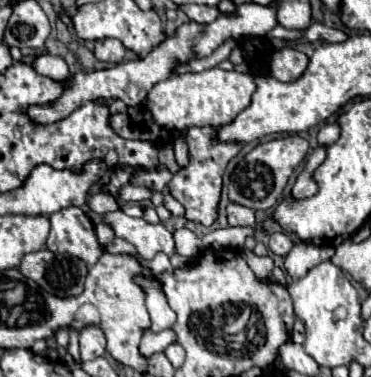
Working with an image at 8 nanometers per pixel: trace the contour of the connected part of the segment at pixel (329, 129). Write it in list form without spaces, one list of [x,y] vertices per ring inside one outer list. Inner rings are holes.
[[[326,123],[326,125],[320,129],[320,133],[318,133],[318,143],[324,145],[324,147],[328,147],[328,145],[332,145],[334,141],[338,141],[338,137],[340,137],[340,127],[338,127],[338,123]]]

